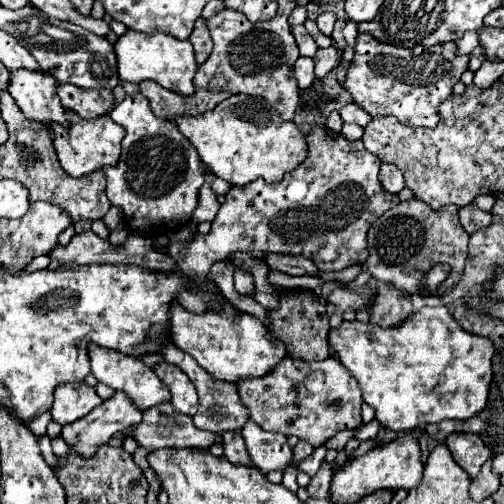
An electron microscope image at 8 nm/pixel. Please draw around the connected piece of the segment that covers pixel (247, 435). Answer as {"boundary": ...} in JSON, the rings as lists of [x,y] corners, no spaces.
{"boundary":[[[248,420],[240,432],[246,440],[246,448],[254,466],[264,470],[264,474],[270,470],[284,470],[292,460],[292,450],[282,434],[260,430],[260,426],[256,426],[252,420]]]}

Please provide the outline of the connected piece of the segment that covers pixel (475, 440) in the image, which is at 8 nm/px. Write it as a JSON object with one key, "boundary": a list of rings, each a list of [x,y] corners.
{"boundary":[[[468,432],[450,434],[446,438],[446,446],[450,448],[452,458],[470,474],[470,478],[474,478],[480,472],[482,464],[492,456],[488,446],[480,442],[480,436]]]}

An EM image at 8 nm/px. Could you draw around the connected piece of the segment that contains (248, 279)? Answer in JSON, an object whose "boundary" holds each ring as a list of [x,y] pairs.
{"boundary":[[[236,270],[234,272],[234,284],[240,294],[252,294],[254,292],[254,276],[246,270]]]}

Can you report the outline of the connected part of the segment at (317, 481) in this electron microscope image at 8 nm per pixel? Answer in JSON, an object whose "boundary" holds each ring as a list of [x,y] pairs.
{"boundary":[[[324,462],[322,468],[318,470],[318,474],[310,480],[308,484],[308,492],[312,498],[326,498],[330,500],[330,480],[332,480],[332,472],[330,472],[330,464]]]}

